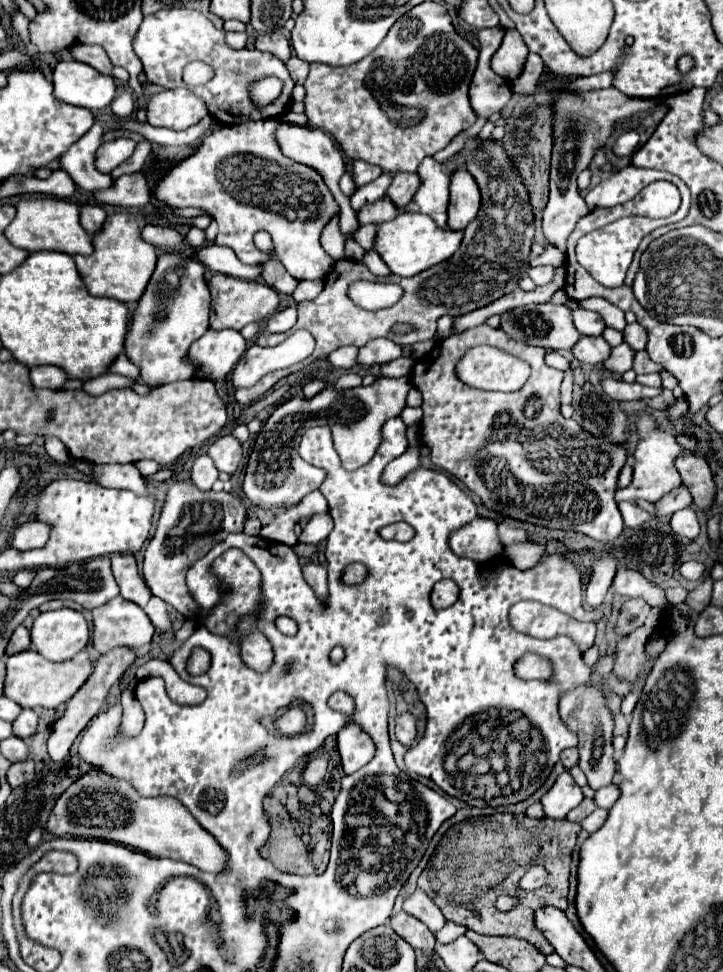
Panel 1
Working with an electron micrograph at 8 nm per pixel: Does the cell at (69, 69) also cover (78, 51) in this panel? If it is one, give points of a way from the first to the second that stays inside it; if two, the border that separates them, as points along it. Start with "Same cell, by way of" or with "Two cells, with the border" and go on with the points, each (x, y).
Two cells, with the border (73, 59), (88, 64), (88, 66), (95, 68), (95, 71), (101, 72), (103, 75), (113, 77)

